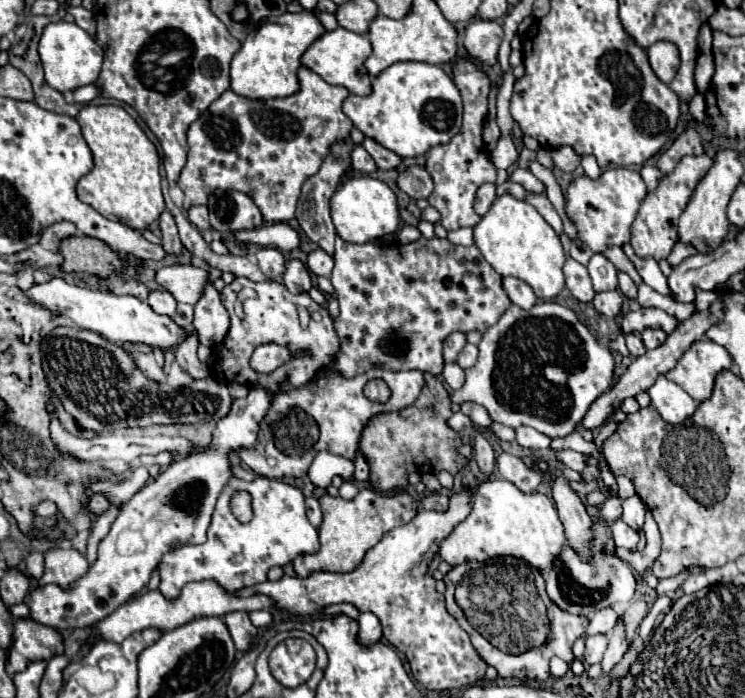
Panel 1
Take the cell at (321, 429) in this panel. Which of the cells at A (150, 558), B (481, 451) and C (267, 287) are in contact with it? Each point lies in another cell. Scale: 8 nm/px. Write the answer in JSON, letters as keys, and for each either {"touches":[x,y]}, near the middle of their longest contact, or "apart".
{"A":{"touches":[259,429]},"B":"apart","C":{"touches":[297,387]}}

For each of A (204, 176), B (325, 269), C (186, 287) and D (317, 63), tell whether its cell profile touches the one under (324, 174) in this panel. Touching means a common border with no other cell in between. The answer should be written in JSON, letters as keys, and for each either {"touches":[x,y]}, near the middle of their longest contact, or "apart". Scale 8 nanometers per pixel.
{"A":{"touches":[315,174]},"B":{"touches":[325,251]},"C":"apart","D":"apart"}

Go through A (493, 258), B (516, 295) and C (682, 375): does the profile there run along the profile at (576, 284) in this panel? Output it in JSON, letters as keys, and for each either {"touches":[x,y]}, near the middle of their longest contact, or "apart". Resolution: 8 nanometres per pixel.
{"A":{"touches":[563,273]},"B":"apart","C":"apart"}

